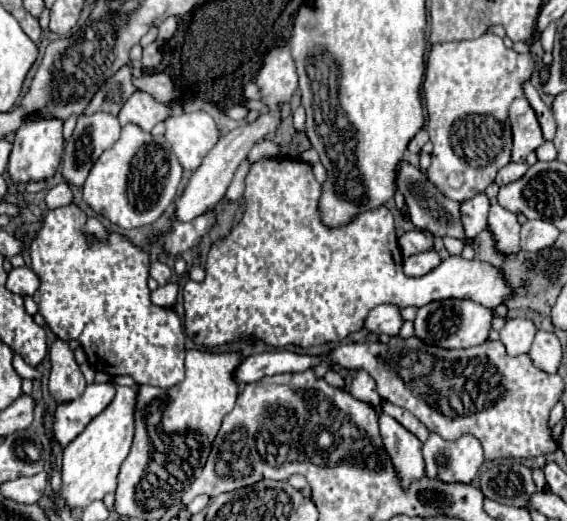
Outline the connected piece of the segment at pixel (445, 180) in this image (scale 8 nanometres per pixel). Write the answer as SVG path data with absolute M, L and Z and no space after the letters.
M482 35L470 41L450 41L438 43L432 47L426 63L426 75L422 83L422 99L428 111L426 131L430 133L430 141L434 145L432 165L426 175L430 183L434 183L442 195L452 201L468 201L494 183L496 173L510 163L510 147L512 147L512 131L508 119L508 107L512 99L524 97L522 81L528 81L536 71L536 57L532 53L516 53L504 47L502 39L496 35Z

